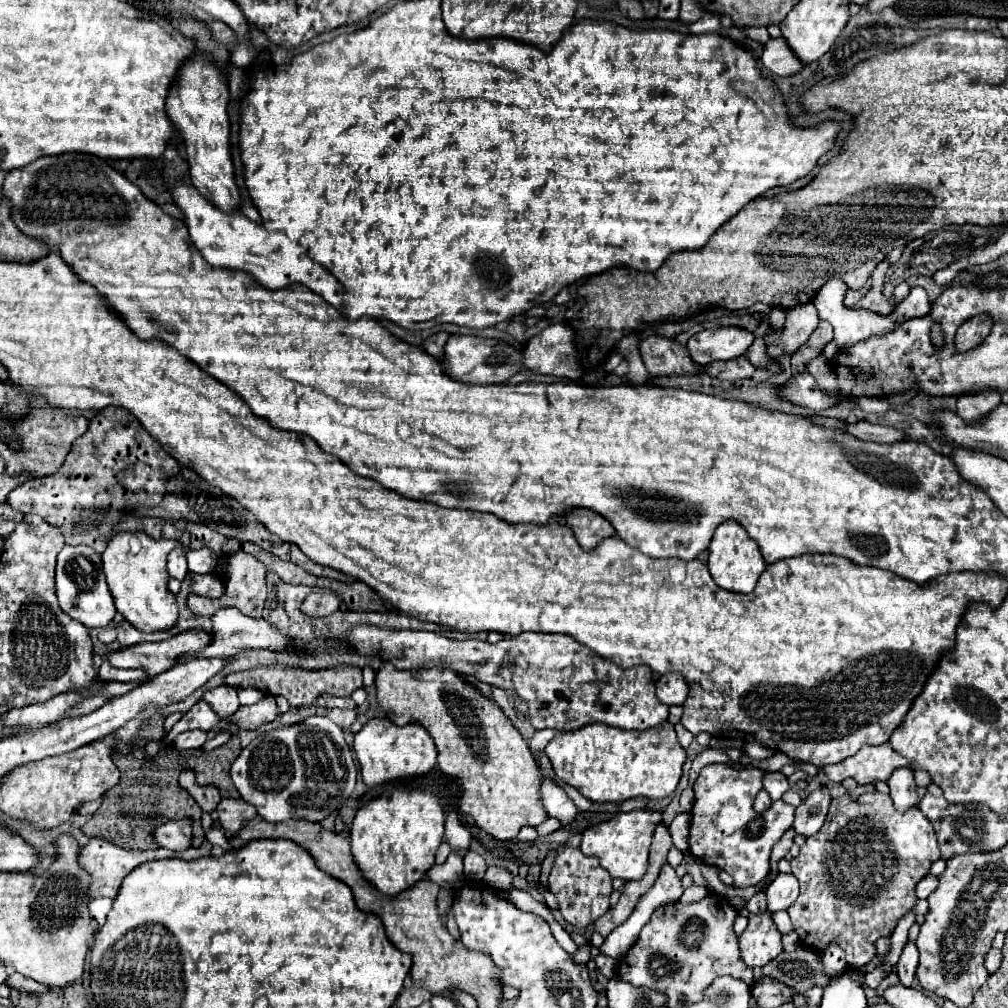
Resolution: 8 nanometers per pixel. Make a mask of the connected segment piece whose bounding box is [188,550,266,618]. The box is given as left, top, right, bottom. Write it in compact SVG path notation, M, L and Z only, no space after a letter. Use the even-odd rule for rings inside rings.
M234 552L230 554L224 562L224 586L226 586L226 592L222 598L216 598L216 600L210 600L210 598L204 598L204 596L196 596L196 594L190 594L188 598L188 608L198 614L198 616L212 616L216 610L220 608L226 608L226 606L232 606L232 608L238 608L242 614L246 616L252 616L252 618L260 618L262 616L262 608L264 608L264 600L266 600L266 566L256 560L254 556L246 554L246 552Z

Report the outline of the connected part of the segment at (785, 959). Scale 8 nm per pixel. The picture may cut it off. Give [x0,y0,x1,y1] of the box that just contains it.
[762,946,830,994]

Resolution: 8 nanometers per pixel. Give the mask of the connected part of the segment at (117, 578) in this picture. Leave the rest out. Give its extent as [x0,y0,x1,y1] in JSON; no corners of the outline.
[102,532,178,632]

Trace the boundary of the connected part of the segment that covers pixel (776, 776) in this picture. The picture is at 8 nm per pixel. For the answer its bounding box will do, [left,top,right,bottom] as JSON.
[764,772,790,800]

